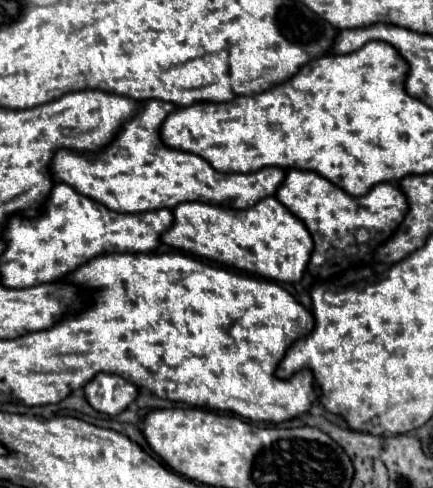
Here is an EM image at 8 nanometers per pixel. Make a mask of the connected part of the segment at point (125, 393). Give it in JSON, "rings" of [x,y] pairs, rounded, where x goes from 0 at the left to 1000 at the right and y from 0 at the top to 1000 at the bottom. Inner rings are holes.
{"rings":[[[226,766],[212,783],[194,791],[194,807],[199,824],[217,840],[249,852],[268,852],[314,820],[319,795],[268,766]]]}

